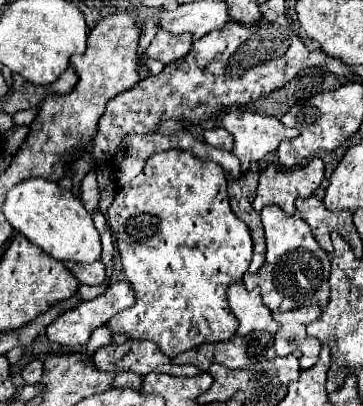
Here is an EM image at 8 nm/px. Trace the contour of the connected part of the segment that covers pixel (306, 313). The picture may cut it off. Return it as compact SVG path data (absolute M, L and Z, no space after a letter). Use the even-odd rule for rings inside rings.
M300 307L296 311L274 311L274 319L282 325L282 329L274 337L276 353L280 357L290 355L292 351L300 351L300 367L310 369L320 355L320 341L312 339L306 333L306 325L320 319L322 309L320 307Z

